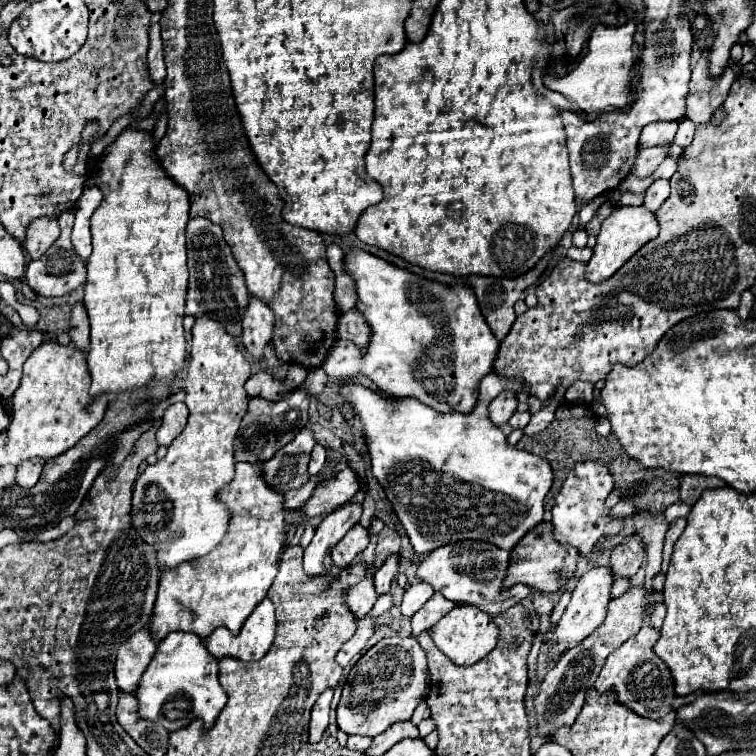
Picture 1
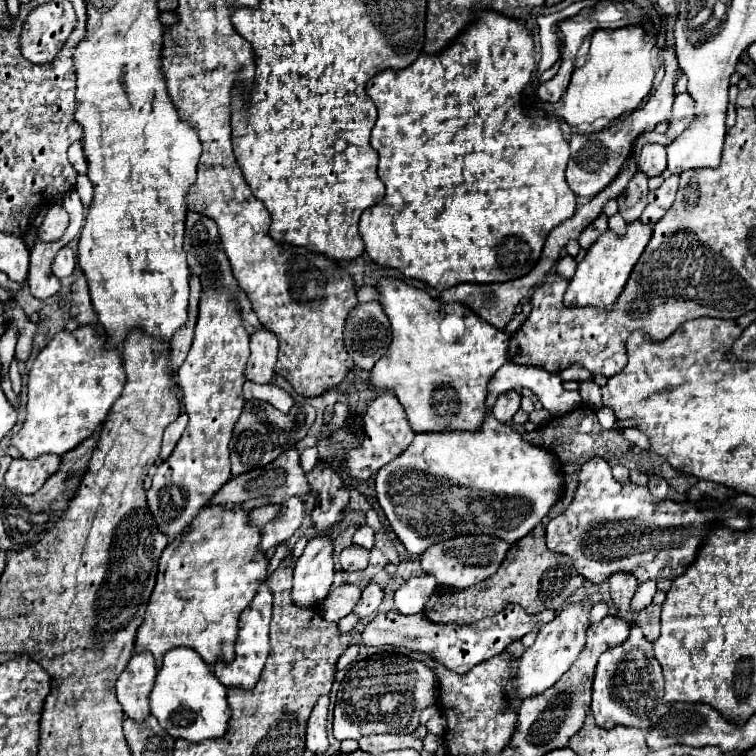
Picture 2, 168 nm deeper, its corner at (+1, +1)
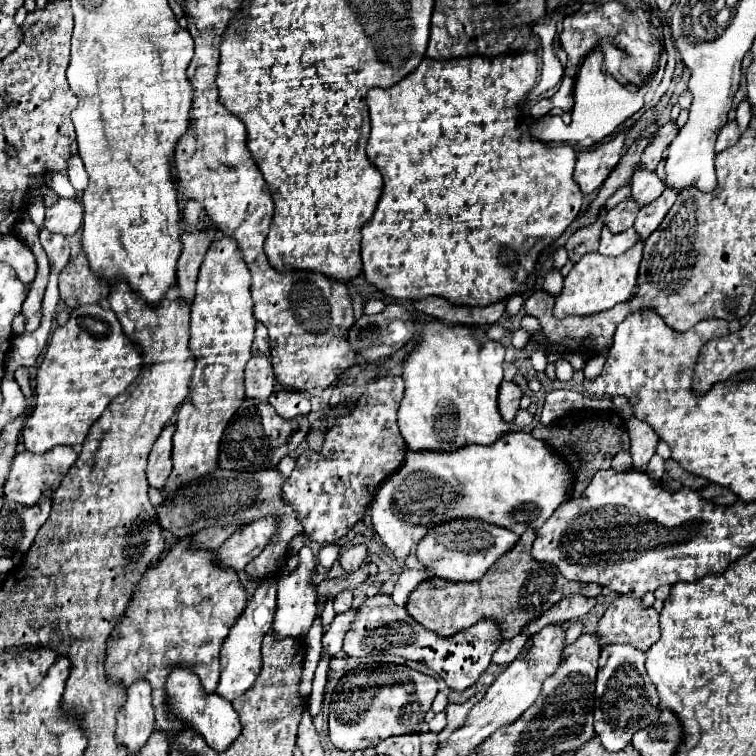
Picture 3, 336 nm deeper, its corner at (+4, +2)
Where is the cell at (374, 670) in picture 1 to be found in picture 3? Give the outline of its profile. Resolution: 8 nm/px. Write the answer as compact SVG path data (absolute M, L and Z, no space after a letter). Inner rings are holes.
M387 666L367 672L347 672L331 696L329 738L345 752L377 746L383 738L399 734L419 734L425 714L437 696L437 680L407 666Z

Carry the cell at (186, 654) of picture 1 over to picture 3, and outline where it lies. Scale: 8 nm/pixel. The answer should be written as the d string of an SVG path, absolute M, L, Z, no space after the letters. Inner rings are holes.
M177 666L175 670L171 670L171 674L167 678L167 706L187 726L197 730L205 738L205 742L217 752L227 750L227 746L231 746L231 742L235 738L239 738L239 734L241 734L241 722L239 722L239 716L233 710L231 702L217 694L205 694L203 686L199 684L199 678L187 666Z

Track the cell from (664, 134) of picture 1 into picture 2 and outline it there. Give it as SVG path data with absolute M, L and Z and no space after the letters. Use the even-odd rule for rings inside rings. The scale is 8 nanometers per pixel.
M646 143L638 155L638 167L648 175L660 175L666 169L666 147L660 143Z

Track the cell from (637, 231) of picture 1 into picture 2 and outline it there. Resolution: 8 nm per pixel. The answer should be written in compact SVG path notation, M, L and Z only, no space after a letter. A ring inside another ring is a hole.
M636 219L634 223L628 223L624 235L614 235L610 229L604 231L596 239L596 243L588 249L588 255L578 263L578 269L576 269L574 277L570 279L568 291L564 295L564 303L576 305L576 307L596 305L600 309L610 309L614 305L614 301L618 299L618 295L622 293L626 279L628 279L634 263L642 255L644 247L648 245L650 237L652 237L652 227L646 227L646 223L642 223L640 219Z

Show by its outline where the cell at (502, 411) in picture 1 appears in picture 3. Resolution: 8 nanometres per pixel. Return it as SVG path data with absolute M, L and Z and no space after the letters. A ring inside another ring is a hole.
M501 382L499 388L499 412L503 416L505 422L513 422L517 410L519 410L519 400L521 400L523 392L515 382Z

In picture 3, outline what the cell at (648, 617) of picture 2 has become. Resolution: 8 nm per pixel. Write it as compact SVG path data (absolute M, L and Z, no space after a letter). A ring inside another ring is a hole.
M617 596L599 620L595 636L601 646L633 644L645 652L659 640L659 614L655 608L643 608L639 598Z

